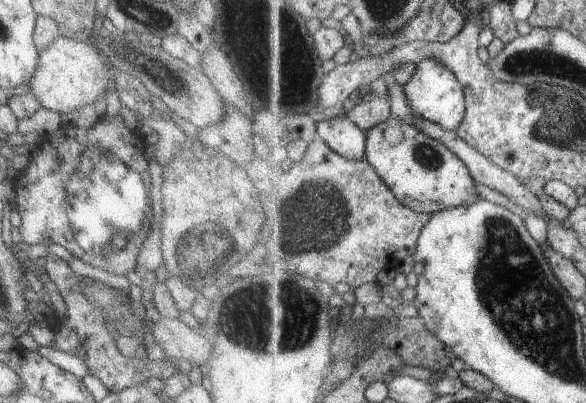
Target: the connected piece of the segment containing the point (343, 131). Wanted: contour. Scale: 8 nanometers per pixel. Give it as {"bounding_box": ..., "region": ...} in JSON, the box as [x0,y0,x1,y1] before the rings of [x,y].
{"bounding_box":[318,115,367,159],"region":[[[338,115],[318,123],[318,137],[347,159],[365,159],[367,132],[349,118]]]}

